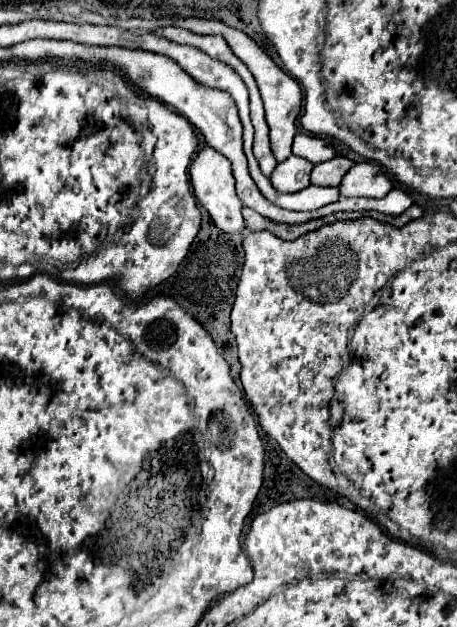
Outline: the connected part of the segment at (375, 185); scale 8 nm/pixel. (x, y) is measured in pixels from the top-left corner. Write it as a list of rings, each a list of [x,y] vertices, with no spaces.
[[[360,162],[356,164],[342,180],[340,194],[342,196],[366,196],[366,198],[382,198],[394,188],[394,182],[384,174],[382,166],[376,162]]]

